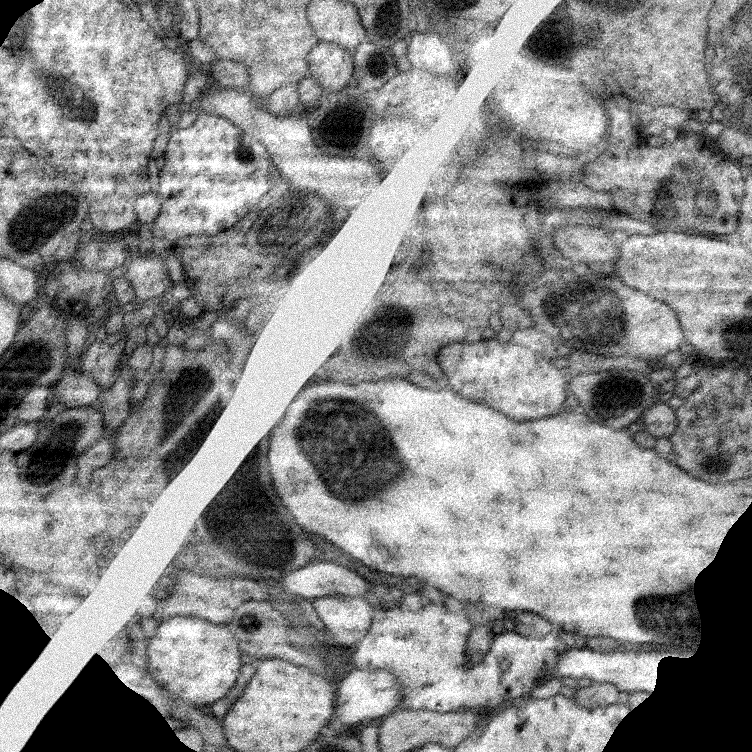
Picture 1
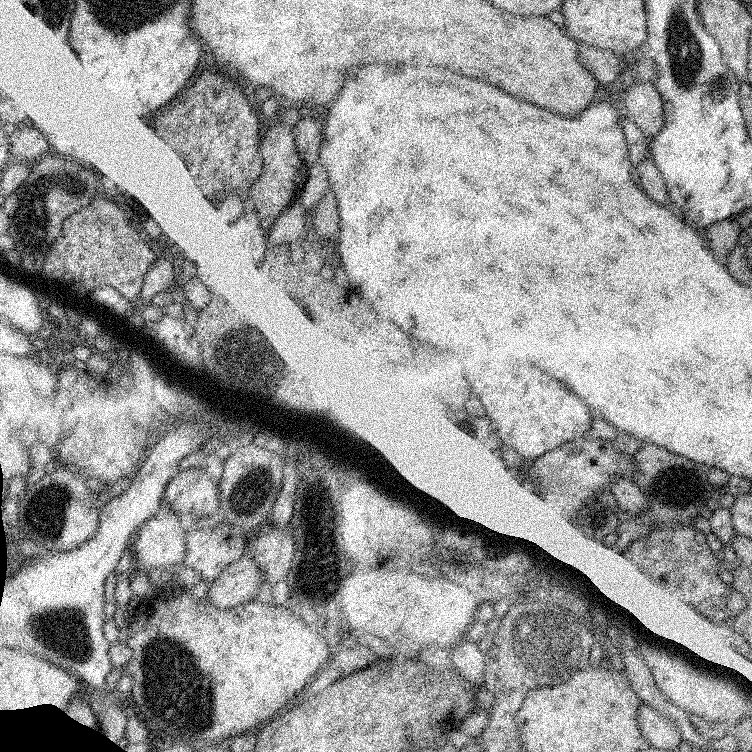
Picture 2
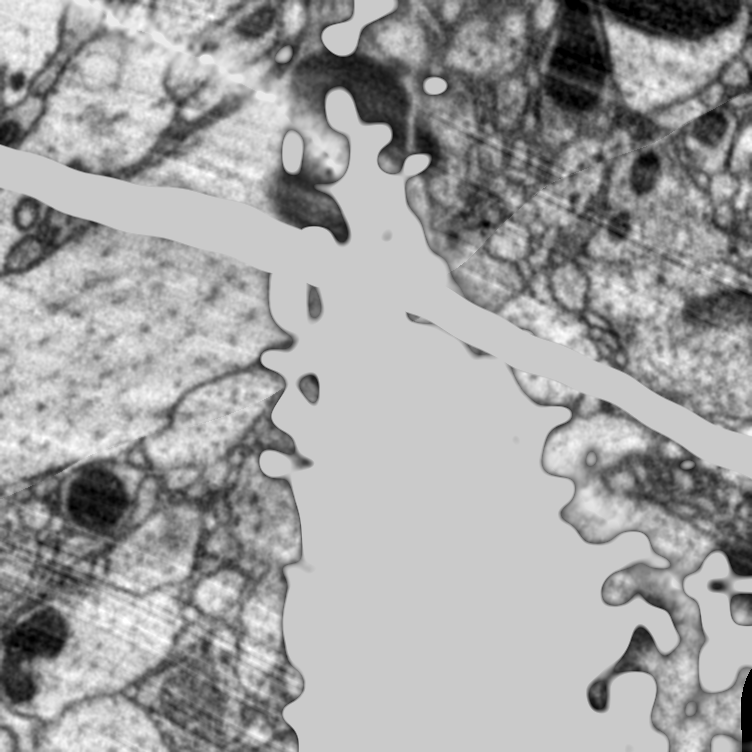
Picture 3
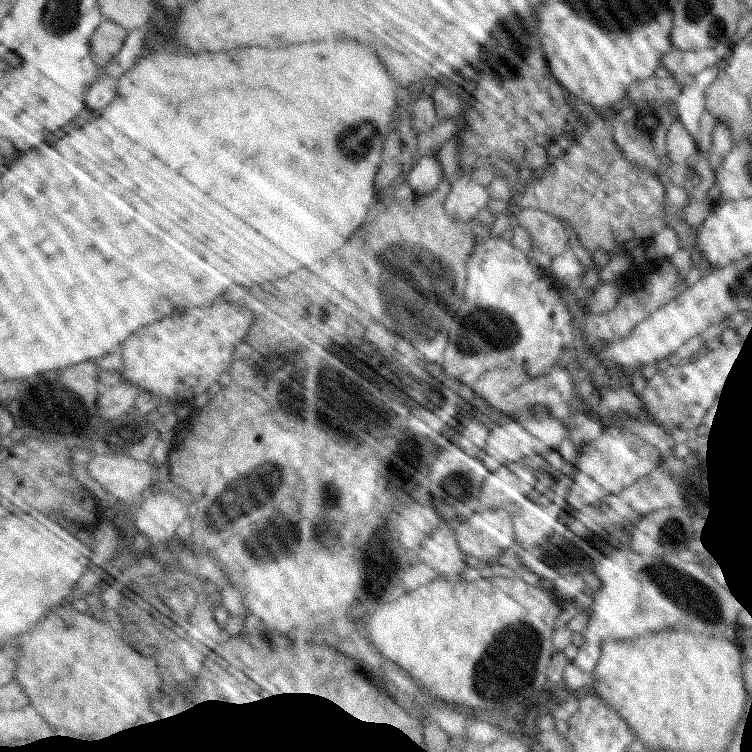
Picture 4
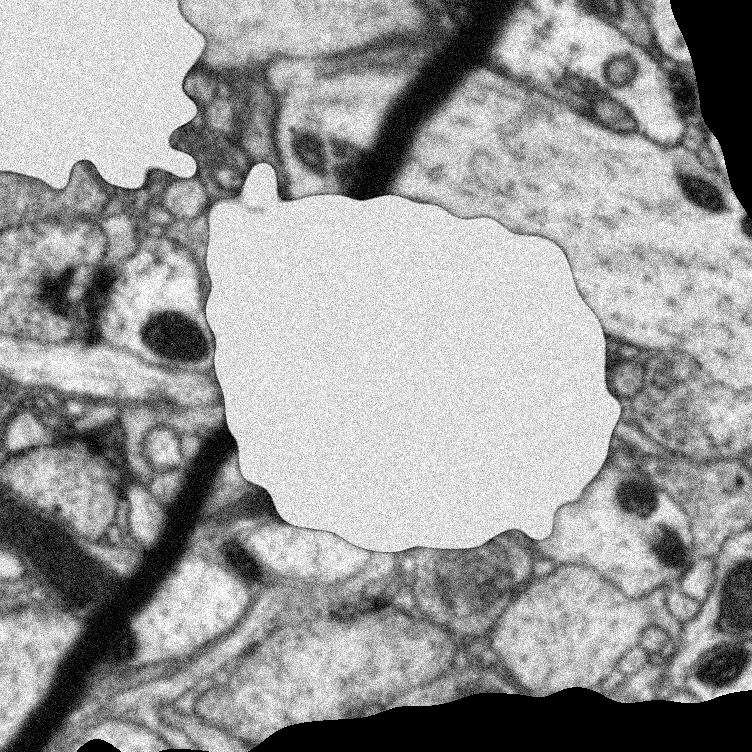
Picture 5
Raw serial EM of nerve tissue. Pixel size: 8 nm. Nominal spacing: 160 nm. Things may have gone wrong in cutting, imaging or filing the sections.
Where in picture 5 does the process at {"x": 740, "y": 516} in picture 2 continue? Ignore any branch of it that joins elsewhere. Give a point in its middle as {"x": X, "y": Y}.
{"x": 628, "y": 376}

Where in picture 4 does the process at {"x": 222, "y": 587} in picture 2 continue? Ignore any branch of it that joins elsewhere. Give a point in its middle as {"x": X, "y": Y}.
{"x": 440, "y": 551}

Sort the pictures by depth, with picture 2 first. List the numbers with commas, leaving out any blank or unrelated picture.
2, 4, 5, 3, 1

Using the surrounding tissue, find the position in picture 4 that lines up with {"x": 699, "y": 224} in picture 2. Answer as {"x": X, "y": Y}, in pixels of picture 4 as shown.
{"x": 24, "y": 148}

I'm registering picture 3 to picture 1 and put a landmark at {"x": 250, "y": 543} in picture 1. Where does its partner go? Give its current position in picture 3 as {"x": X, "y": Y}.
{"x": 324, "y": 72}

